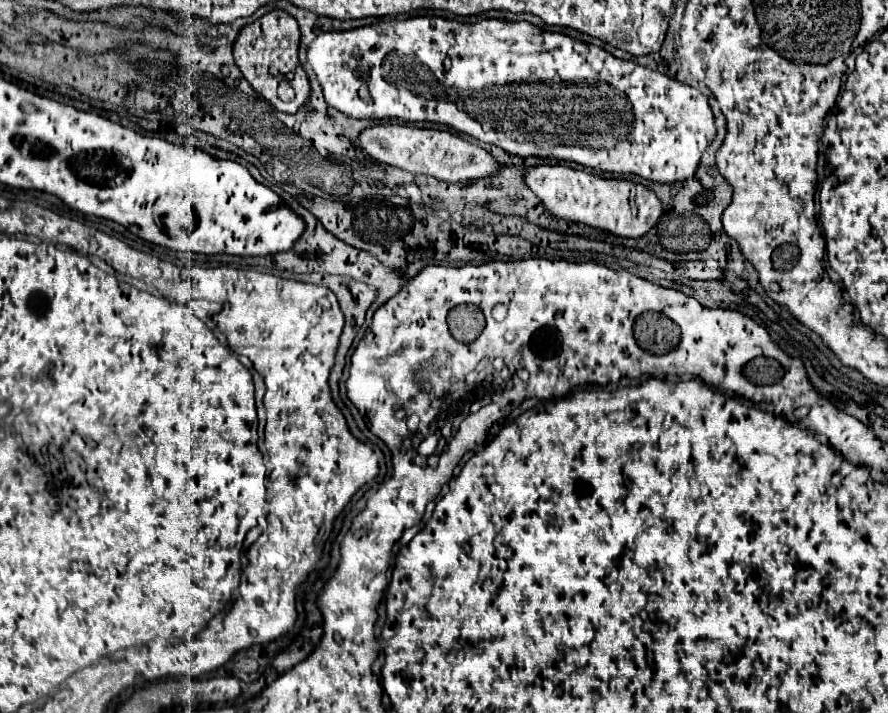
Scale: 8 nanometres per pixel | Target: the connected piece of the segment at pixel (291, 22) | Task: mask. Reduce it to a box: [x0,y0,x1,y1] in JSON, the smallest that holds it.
[233,10,311,114]

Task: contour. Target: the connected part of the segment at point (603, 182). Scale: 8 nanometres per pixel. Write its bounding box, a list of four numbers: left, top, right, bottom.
[523,164,663,238]

